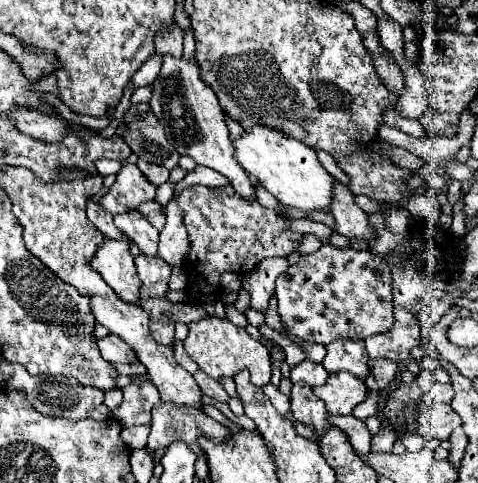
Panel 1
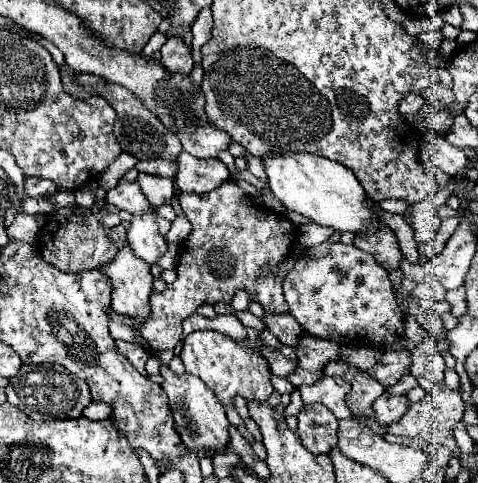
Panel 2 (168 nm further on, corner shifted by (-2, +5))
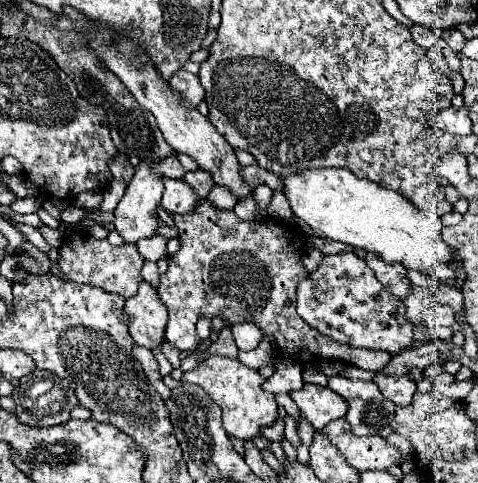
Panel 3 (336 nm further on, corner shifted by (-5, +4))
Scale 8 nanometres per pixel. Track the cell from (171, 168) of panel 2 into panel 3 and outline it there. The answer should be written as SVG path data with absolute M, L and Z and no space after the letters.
M175 155L167 157L165 161L161 161L157 165L157 171L163 173L165 177L171 177L171 179L181 179L185 175L185 167L179 163L179 159Z

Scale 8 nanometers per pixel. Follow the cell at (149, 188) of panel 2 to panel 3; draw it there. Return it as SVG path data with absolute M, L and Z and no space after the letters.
M165 177L163 183L165 183L165 191L163 191L161 205L165 211L189 215L201 203L201 197L183 179Z

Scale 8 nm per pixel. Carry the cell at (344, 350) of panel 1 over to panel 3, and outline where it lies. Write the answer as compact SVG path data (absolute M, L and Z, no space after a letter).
M335 375L329 379L327 387L347 401L349 409L345 419L351 425L351 433L357 437L377 435L377 431L387 427L395 417L395 405L383 397L373 381L351 381Z

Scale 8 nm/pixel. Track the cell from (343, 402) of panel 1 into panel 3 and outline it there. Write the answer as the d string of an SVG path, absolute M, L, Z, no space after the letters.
M305 383L303 389L291 393L291 399L297 403L301 415L313 429L323 429L329 421L347 413L345 399L333 393L329 387Z

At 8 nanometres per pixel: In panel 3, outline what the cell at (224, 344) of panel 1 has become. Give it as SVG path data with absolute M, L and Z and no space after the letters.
M207 357L203 363L199 363L193 371L183 373L183 381L187 383L195 383L199 387L203 387L209 397L221 407L223 411L223 427L225 431L241 441L251 441L255 437L261 435L261 429L267 425L273 425L277 421L277 403L273 393L267 393L263 389L263 377L243 365L237 359L229 359L229 357Z

